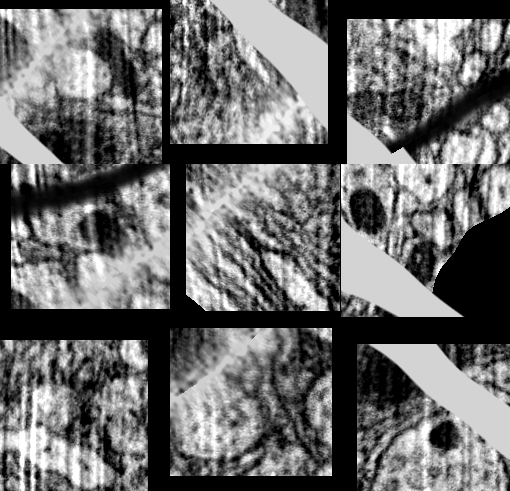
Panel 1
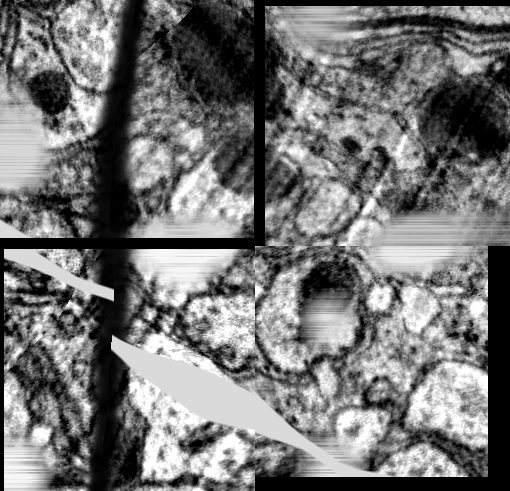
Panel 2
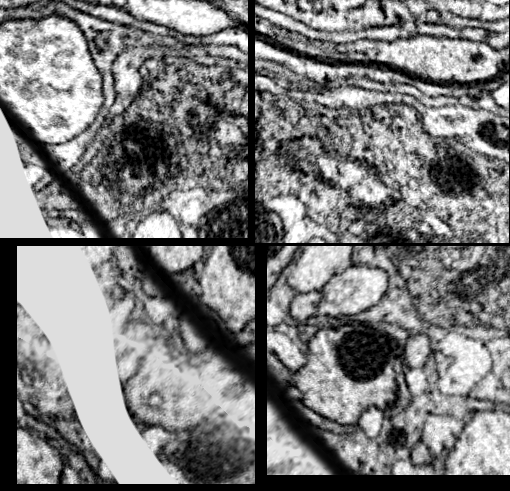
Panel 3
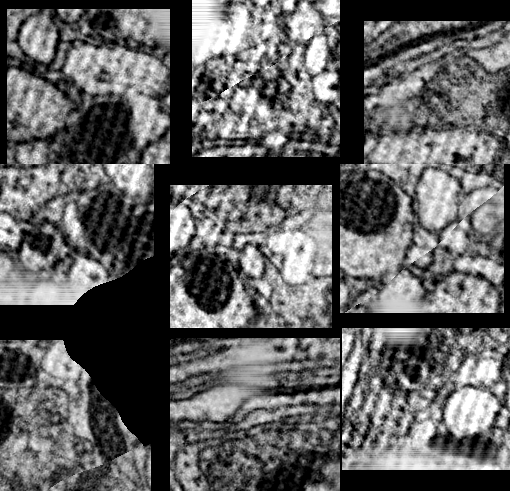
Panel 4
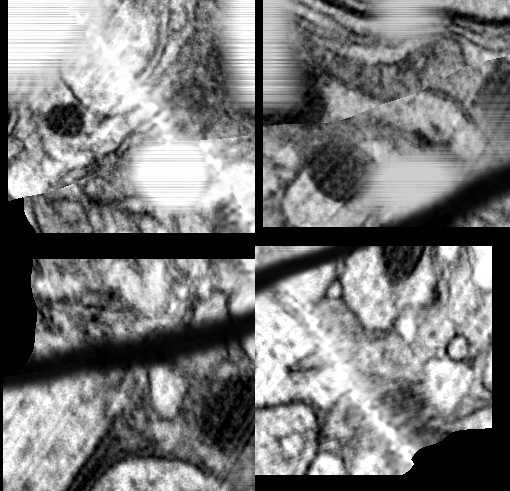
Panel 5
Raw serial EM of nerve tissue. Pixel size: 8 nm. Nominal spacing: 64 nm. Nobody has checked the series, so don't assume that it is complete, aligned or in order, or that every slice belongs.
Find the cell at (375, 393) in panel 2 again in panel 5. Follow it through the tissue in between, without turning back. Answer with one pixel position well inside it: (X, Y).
(458, 349)

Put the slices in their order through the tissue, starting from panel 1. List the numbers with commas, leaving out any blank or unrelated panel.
1, 3, 4, 5, 2

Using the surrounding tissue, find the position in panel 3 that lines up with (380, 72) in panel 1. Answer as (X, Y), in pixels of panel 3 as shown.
(503, 298)

